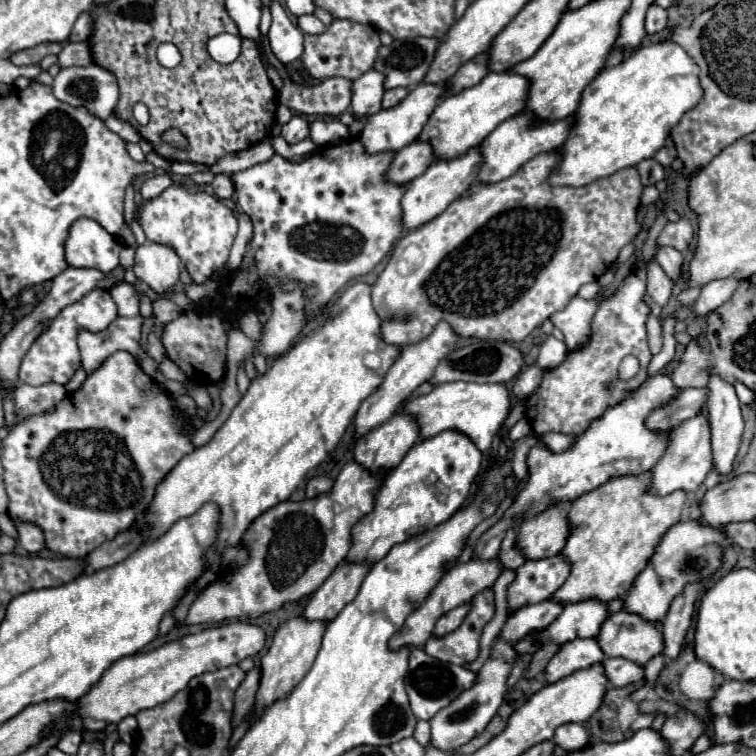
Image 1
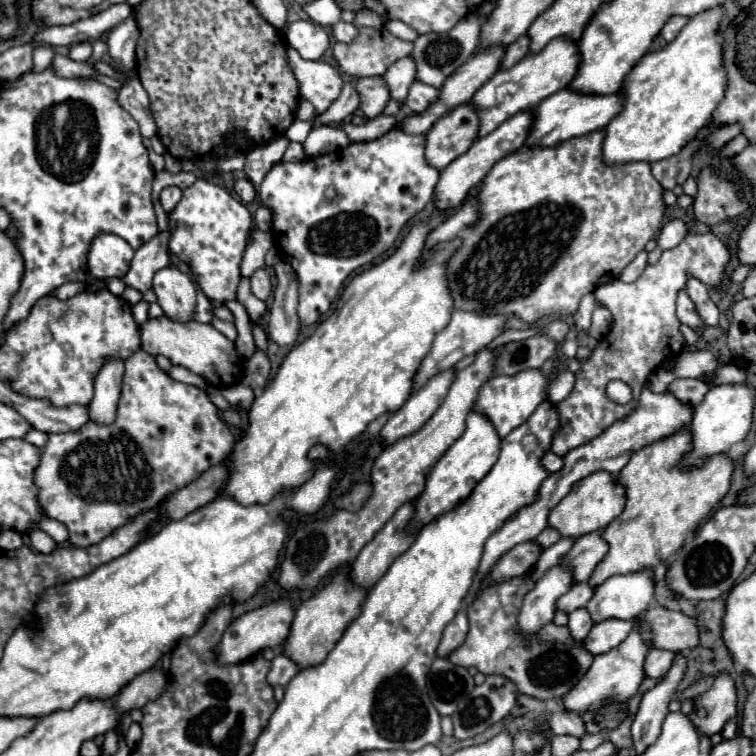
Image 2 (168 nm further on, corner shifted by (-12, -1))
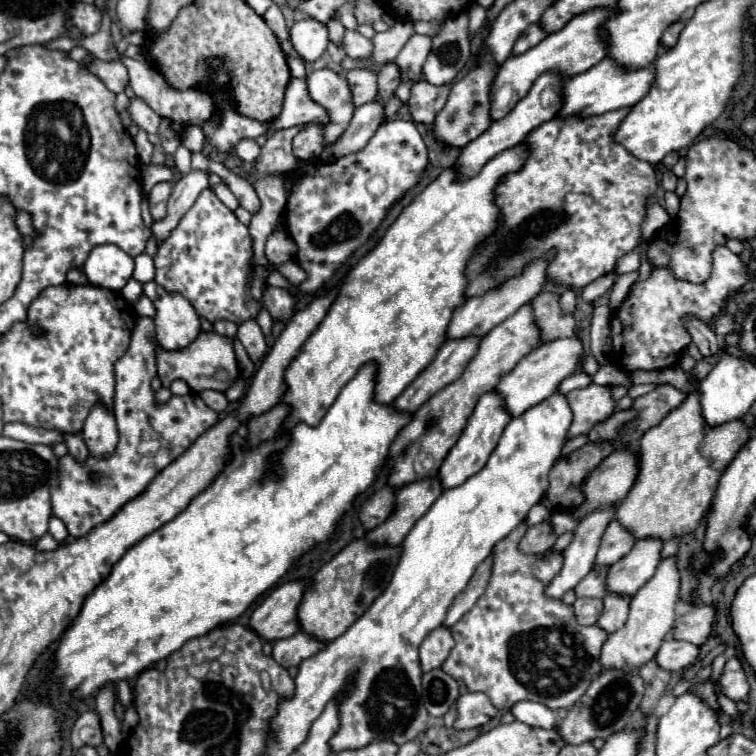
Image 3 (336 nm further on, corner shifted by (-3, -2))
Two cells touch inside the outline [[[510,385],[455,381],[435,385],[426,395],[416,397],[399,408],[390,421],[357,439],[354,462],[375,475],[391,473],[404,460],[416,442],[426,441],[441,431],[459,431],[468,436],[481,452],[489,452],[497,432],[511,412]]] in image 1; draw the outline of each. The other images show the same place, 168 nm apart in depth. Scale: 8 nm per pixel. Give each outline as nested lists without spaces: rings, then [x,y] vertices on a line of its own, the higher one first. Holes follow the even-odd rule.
[[[455,381],[435,385],[430,393],[408,401],[399,408],[399,412],[414,418],[418,426],[419,442],[441,431],[459,431],[468,436],[481,452],[489,452],[495,435],[501,431],[511,412],[512,403],[510,385]]]
[[[397,412],[390,421],[356,440],[353,459],[368,472],[387,475],[398,467],[416,442],[419,442],[416,421]]]

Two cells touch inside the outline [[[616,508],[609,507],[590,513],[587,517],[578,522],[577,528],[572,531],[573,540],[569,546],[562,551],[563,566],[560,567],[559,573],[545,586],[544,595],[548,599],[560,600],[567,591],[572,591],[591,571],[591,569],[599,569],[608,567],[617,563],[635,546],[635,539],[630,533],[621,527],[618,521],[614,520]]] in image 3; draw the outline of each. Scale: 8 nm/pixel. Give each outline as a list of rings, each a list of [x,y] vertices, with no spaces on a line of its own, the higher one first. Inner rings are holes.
[[[609,507],[608,509],[595,511],[595,513],[590,513],[587,517],[578,522],[577,528],[572,531],[574,535],[573,540],[571,540],[569,546],[562,551],[563,566],[560,567],[556,577],[545,586],[544,595],[547,596],[548,599],[562,599],[567,591],[574,590],[576,585],[579,584],[579,581],[594,568],[600,539],[603,536],[604,528],[607,527],[607,524],[610,523],[610,521],[614,520],[615,510],[616,508]]]
[[[610,521],[604,528],[603,536],[600,539],[594,568],[599,569],[617,563],[633,549],[635,543],[635,539],[621,527],[618,521]]]

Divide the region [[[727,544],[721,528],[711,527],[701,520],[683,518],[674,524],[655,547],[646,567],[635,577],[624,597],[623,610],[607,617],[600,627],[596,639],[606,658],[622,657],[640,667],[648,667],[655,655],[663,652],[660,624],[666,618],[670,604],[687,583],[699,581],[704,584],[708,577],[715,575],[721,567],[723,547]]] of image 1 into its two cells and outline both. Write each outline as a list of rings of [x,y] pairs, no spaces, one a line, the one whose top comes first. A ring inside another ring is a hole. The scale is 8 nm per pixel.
[[[681,519],[665,533],[646,567],[635,577],[624,597],[623,610],[660,625],[666,618],[670,604],[682,593],[687,583],[699,581],[704,584],[708,577],[715,575],[721,567],[723,547],[727,544],[727,537],[721,528],[711,527],[701,520]]]
[[[627,610],[618,611],[611,617],[607,617],[596,639],[606,658],[622,657],[636,662],[640,667],[648,667],[655,655],[663,652],[664,649],[661,626],[656,622],[644,621],[639,614],[628,613]]]

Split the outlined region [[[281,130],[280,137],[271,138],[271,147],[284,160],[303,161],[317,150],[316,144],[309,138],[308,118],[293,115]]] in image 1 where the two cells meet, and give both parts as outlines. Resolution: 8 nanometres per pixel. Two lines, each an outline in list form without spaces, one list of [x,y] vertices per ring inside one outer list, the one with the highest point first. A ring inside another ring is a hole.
[[[293,115],[292,119],[281,128],[280,138],[289,145],[309,138],[309,119],[301,115]]]
[[[280,137],[271,138],[271,147],[275,154],[284,157],[284,160],[303,161],[317,150],[316,144],[310,138],[299,141],[296,145],[289,145],[288,142],[282,141]]]

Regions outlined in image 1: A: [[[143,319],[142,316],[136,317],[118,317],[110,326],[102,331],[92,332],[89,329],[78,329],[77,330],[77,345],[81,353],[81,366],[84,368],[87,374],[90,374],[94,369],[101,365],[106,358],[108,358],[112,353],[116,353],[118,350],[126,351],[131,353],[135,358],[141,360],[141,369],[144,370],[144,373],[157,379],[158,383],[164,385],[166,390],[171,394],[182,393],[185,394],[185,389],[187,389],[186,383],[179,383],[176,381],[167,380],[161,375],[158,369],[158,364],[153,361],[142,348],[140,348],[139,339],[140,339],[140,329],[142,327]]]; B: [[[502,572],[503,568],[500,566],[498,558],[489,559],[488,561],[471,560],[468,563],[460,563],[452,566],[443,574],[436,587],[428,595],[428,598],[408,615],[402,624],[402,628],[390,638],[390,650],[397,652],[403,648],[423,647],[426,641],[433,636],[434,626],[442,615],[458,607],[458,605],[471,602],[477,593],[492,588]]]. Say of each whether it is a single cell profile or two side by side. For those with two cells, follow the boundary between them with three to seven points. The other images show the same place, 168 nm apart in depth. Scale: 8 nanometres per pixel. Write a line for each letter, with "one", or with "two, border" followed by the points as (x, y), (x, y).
A: one
B: one

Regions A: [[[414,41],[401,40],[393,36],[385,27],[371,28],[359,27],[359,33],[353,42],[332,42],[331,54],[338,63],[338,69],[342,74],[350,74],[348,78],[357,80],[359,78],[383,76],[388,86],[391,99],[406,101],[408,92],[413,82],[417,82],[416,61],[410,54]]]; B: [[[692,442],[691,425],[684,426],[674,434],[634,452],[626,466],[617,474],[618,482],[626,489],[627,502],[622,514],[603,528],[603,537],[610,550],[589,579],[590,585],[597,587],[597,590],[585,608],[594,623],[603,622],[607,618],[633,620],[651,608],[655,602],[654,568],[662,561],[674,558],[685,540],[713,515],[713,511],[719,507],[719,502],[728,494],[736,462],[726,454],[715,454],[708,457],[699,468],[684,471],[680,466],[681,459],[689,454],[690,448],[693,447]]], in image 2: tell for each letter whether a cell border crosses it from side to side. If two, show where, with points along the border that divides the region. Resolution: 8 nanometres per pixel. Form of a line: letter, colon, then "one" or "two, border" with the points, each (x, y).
A: two, border (409, 55), (402, 56), (396, 60), (383, 75)
B: two, border (653, 569), (651, 567), (644, 567), (629, 573), (612, 575), (597, 587)

